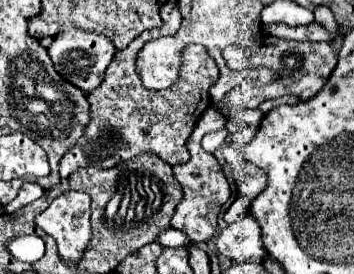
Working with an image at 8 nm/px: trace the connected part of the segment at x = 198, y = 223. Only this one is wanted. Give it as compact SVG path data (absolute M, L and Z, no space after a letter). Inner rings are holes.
M212 107L200 117L200 121L196 123L196 129L194 133L190 135L188 139L188 151L192 155L192 159L184 165L174 165L172 171L174 171L174 179L180 183L182 191L184 191L184 199L178 203L174 215L172 215L172 221L170 225L182 233L188 235L190 243L202 243L202 241L208 241L214 237L214 231L217 230L218 214L220 209L228 197L230 197L230 185L222 173L222 167L218 165L216 157L208 151L202 149L202 137L212 133L212 131L218 131L226 127L226 119L218 115L218 111L214 111Z

